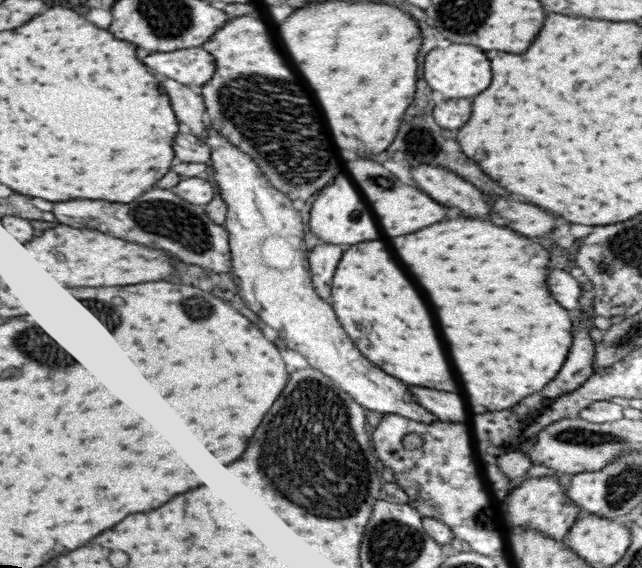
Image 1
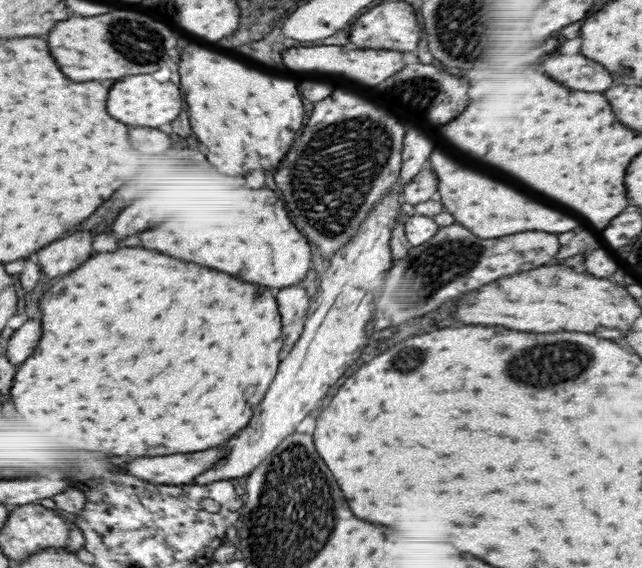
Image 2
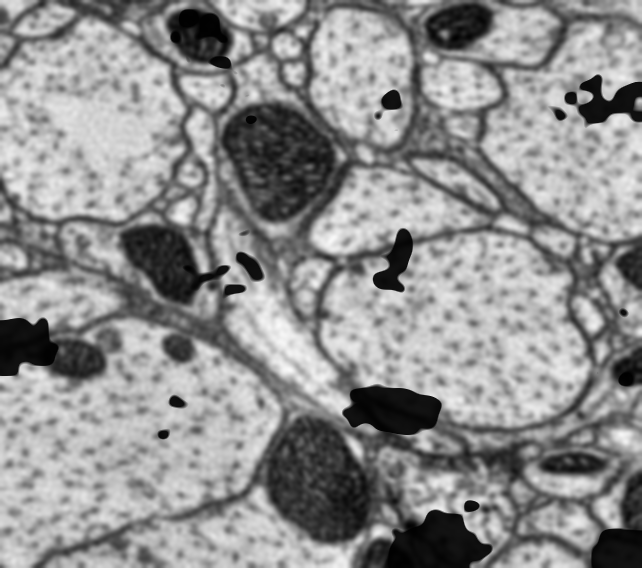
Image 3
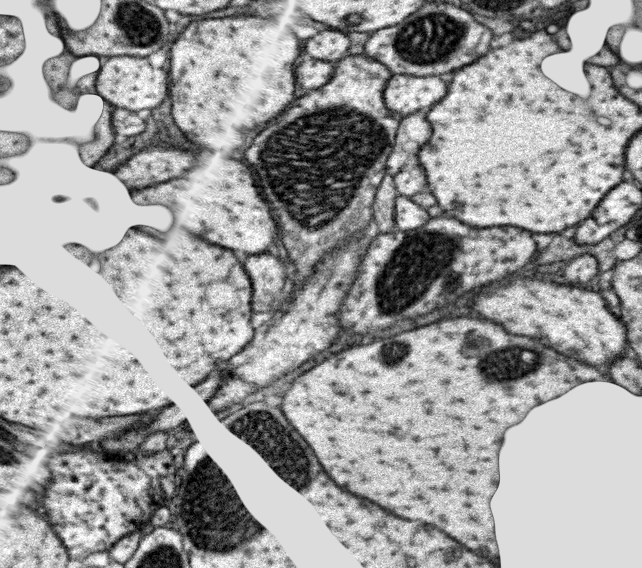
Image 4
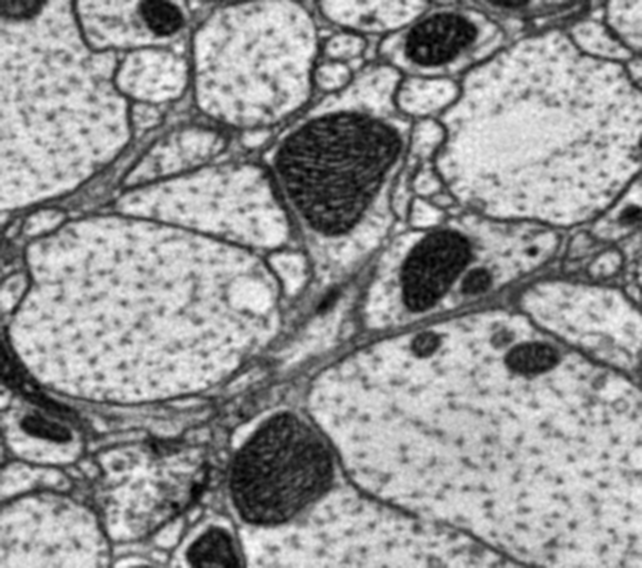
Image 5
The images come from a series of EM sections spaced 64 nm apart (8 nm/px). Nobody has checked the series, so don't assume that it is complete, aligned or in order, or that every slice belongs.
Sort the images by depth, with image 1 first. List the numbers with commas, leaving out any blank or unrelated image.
1, 2, 3, 4, 5

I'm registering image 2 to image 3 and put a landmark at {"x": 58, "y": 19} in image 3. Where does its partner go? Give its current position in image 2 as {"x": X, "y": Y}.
{"x": 560, "y": 72}

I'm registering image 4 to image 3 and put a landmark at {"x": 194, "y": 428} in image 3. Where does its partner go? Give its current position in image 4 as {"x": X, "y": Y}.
{"x": 381, "y": 429}

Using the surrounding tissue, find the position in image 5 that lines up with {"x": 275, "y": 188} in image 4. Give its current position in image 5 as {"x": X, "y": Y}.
{"x": 295, "y": 191}

